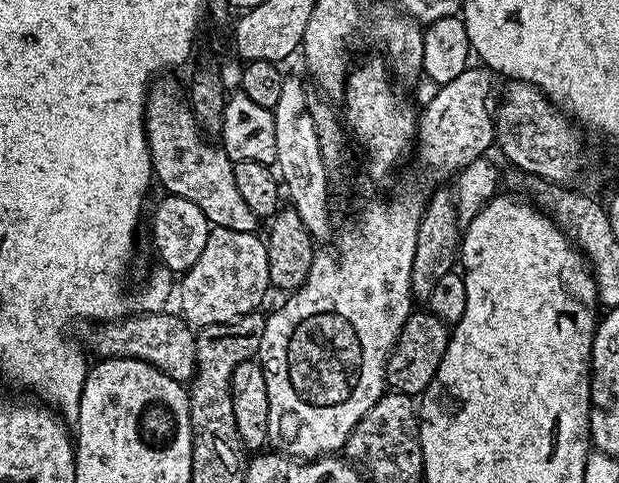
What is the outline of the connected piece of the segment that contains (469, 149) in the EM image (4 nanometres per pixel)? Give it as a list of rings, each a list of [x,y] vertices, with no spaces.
[[[479,65],[468,66],[461,77],[453,81],[442,84],[439,91],[427,103],[427,108],[417,117],[417,155],[419,151],[419,163],[427,167],[431,175],[451,175],[458,176],[473,161],[484,158],[488,154],[487,150],[495,143],[495,115],[493,114],[493,103],[491,107],[491,79],[493,75],[490,70]]]

